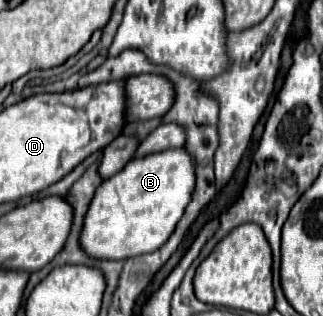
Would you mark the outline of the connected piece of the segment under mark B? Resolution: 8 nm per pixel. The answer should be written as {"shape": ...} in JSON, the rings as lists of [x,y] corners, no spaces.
{"shape":[[[182,147],[128,161],[122,171],[102,181],[84,215],[80,247],[94,259],[120,261],[156,251],[172,235],[194,191],[194,159]]]}

